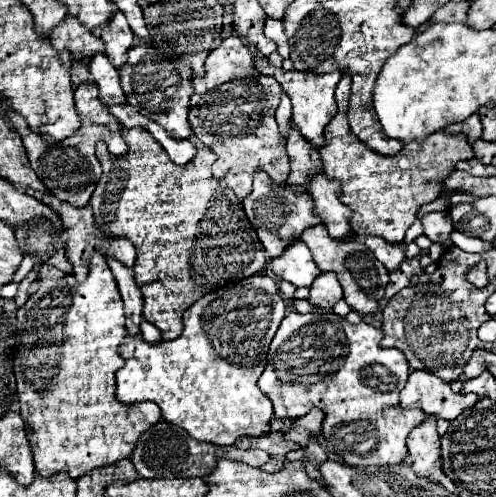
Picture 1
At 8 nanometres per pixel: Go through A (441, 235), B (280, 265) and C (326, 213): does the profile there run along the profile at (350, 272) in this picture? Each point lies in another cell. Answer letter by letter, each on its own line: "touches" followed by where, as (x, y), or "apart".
A: apart
B: touches (311, 255)
C: touches (333, 237)

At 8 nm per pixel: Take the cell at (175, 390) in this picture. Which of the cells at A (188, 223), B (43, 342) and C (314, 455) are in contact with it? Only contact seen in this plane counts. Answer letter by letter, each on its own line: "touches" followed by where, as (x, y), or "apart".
A: touches (192, 304)
B: touches (116, 384)
C: apart

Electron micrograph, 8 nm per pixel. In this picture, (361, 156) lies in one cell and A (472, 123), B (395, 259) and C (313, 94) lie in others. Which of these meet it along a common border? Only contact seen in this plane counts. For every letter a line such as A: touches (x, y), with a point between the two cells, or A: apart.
A: touches (458, 133)
B: touches (384, 239)
C: touches (334, 114)

